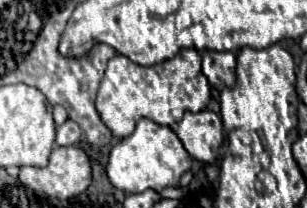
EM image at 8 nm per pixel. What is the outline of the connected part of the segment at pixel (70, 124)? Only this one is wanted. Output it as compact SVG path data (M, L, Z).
M73 120L63 122L61 126L57 126L57 146L73 146L77 144L81 138L81 130Z

